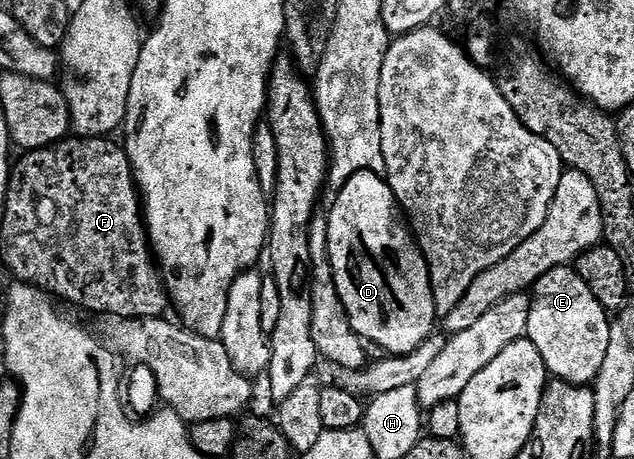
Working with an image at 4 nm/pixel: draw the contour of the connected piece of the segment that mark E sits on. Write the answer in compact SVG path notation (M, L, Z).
M575 266L555 267L531 288L530 298L532 304L526 337L534 345L534 349L542 353L542 361L549 376L561 383L591 384L598 377L598 369L602 369L602 360L606 357L606 349L610 347L612 323L609 312L604 310L597 297L590 291L590 285L579 276Z

